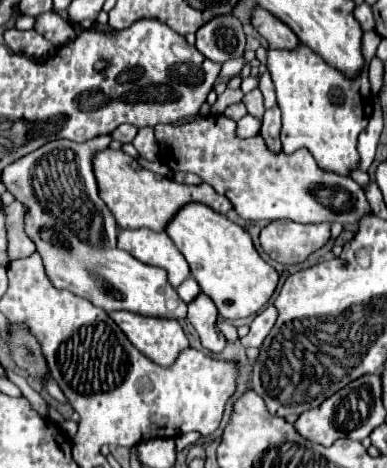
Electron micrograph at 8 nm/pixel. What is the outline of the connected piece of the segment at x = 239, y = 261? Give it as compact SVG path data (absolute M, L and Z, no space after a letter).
M187 204L165 230L177 250L187 258L191 276L197 280L225 320L239 320L257 314L275 292L279 274L255 250L249 232L227 216L213 212L205 204Z

